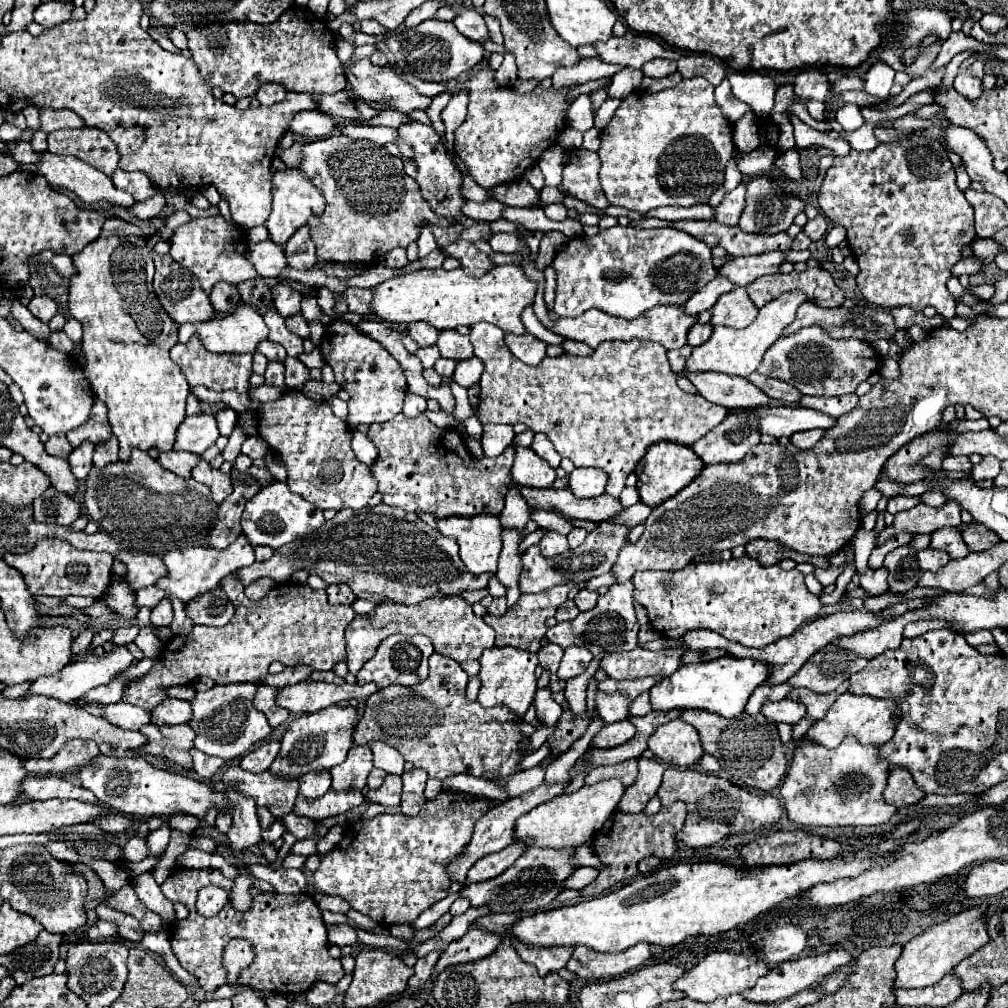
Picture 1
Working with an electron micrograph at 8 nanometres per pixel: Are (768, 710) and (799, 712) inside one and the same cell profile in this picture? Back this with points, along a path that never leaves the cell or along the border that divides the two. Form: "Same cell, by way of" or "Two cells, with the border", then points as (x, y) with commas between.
Same cell, by way of (783, 715)

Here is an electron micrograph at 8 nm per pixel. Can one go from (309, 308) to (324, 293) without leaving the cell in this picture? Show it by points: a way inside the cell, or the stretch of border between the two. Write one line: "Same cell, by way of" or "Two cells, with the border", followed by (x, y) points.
Two cells, with the border (317, 298), (318, 305), (319, 307), (321, 307), (323, 313), (325, 313), (325, 315), (327, 315), (328, 317), (331, 317), (332, 320)

